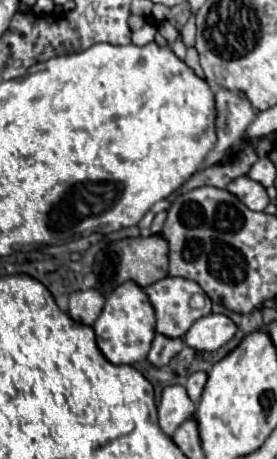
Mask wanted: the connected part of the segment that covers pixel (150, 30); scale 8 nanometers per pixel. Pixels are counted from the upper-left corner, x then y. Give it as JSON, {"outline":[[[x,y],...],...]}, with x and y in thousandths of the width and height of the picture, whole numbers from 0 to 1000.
{"outline":[[[527,48],[505,65],[491,65],[484,74],[477,74],[477,92],[484,96],[534,96],[534,92],[549,92],[556,87],[556,78],[563,78],[563,57],[556,52],[542,52],[542,48]]]}

